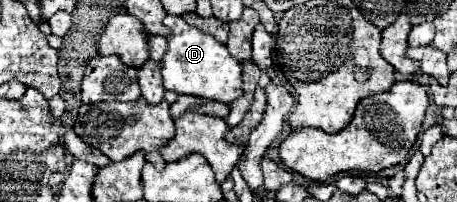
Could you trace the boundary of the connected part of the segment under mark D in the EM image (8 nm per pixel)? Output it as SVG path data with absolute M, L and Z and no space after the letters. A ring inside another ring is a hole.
M165 16L163 24L171 30L167 36L169 48L161 58L161 78L165 90L223 104L231 104L241 96L241 62L229 54L225 44L217 44L217 40L209 38L209 34L193 30L193 26L187 26L181 16Z

